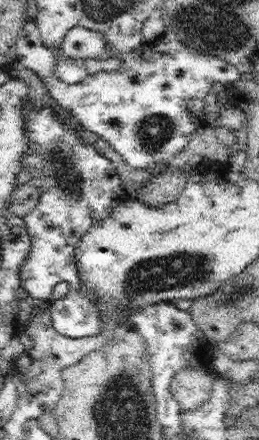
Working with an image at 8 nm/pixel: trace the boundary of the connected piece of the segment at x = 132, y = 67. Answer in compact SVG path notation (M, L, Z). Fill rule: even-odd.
M27 19L18 33L16 52L18 61L40 77L58 108L63 107L76 123L107 141L131 167L149 167L155 171L167 168L163 161L182 151L193 132L202 127L207 117L203 99L212 85L221 83L230 87L241 75L234 65L181 43L170 27L165 27L153 47L145 44L145 49L134 48L129 53L112 55L114 51L108 47L102 33L81 26L72 27L66 33L59 49L49 49L40 38L36 23ZM61 56L99 60L119 56L123 63L114 72L97 72L82 82L69 84L54 74L56 59Z

